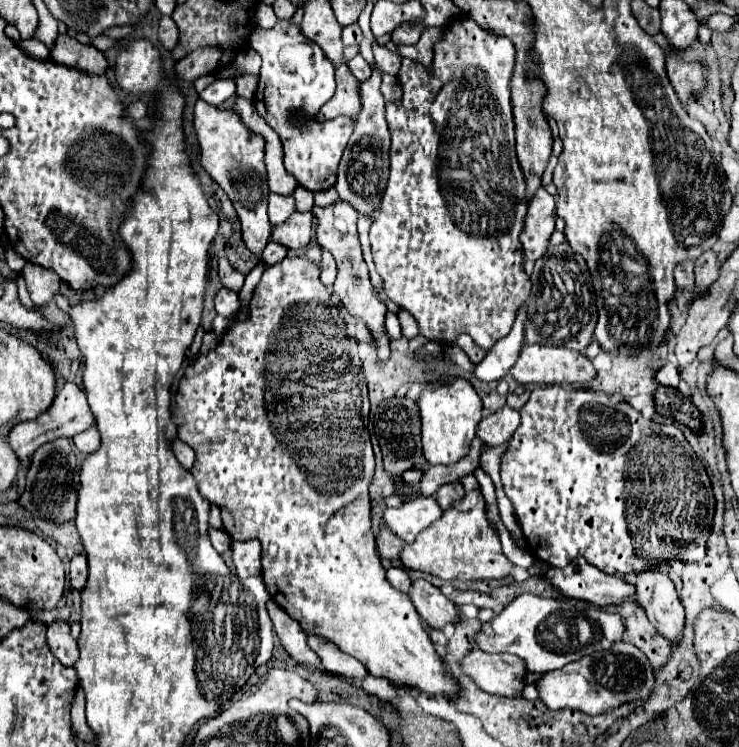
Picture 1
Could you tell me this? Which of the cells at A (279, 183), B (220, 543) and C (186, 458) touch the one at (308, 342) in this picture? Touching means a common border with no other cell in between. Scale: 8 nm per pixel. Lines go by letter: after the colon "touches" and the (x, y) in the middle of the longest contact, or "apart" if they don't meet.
A: apart
B: touches (228, 535)
C: touches (191, 447)

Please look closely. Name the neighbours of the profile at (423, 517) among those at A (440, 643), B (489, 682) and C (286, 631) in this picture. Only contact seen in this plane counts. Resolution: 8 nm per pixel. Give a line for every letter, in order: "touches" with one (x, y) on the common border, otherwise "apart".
A: apart
B: apart
C: apart

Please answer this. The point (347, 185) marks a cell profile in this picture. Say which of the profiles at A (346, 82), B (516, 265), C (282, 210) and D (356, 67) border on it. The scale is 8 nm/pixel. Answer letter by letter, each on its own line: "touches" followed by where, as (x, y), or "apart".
A: touches (359, 99)
B: touches (389, 158)
C: apart
D: touches (368, 77)

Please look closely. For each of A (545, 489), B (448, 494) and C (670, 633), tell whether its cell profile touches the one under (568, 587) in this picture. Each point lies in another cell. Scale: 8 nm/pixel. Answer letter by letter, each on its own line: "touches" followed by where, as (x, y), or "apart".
A: touches (588, 562)
B: apart
C: touches (634, 591)

